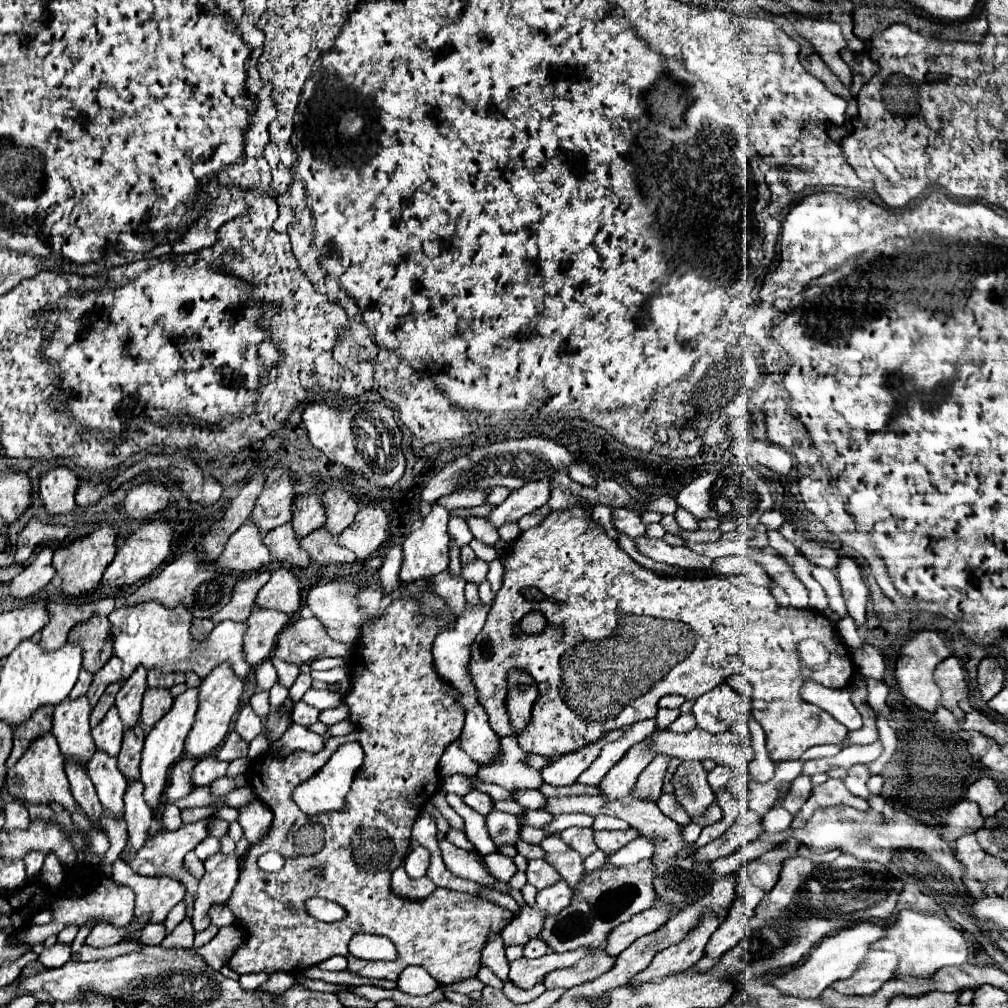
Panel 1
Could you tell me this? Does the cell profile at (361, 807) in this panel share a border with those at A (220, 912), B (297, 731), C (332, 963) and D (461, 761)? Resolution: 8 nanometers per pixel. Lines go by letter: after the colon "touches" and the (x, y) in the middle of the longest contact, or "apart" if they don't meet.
A: touches (232, 912)
B: touches (298, 751)
C: touches (335, 955)
D: touches (441, 758)

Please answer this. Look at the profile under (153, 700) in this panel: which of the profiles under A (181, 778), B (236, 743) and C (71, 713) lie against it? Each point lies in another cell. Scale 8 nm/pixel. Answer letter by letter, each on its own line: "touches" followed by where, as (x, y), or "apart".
A: apart
B: apart
C: apart

